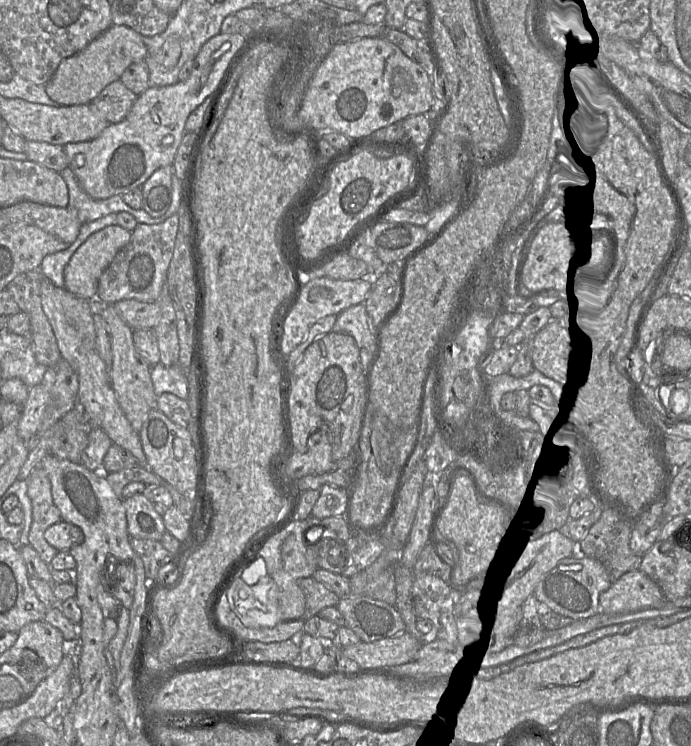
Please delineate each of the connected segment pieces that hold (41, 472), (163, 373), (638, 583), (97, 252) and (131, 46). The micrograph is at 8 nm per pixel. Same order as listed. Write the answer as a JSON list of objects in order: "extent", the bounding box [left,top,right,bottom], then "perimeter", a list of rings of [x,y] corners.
[{"extent":[27,464,63,565],"perimeter":[[[42,464],[37,465],[28,478],[27,494],[32,505],[32,524],[28,540],[41,560],[50,565],[58,551],[44,539],[45,531],[52,525],[63,521],[61,512],[53,502],[51,482]]]},{"extent":[151,360,189,401],"perimeter":[[[179,360],[170,367],[166,367],[162,363],[152,366],[151,379],[157,397],[163,393],[172,393],[187,401],[189,394],[188,380]]]},{"extent":[599,570,665,615],"perimeter":[[[641,570],[623,574],[599,596],[600,611],[625,615],[647,608],[662,608],[665,596],[660,587]]]},{"extent":[64,225,131,300],"perimeter":[[[119,225],[107,226],[90,235],[75,251],[64,269],[64,288],[81,299],[94,300],[100,276],[130,239],[131,231]]]},{"extent":[45,25,148,106],"perimeter":[[[112,25],[77,54],[61,61],[45,85],[47,95],[61,106],[89,104],[110,83],[120,80],[125,69],[148,54],[143,35],[124,25]]]}]

